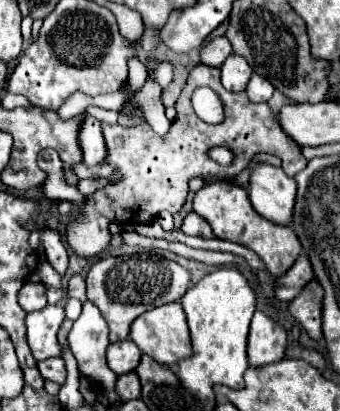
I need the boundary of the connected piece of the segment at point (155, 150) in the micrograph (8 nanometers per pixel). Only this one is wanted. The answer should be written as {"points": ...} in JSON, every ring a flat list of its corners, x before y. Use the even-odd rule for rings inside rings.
{"points":[[198,64,190,70,186,86,176,102,176,120,172,122,166,136,158,136,146,122,138,126,124,128,120,124,102,122,102,134,106,140,108,156,104,164,114,164,122,172,122,180,118,184,108,184,98,188,94,194,86,196,86,202,80,204,78,216,66,226,66,242,68,246,82,258,92,258,104,252,110,244,110,224,148,224,160,212,176,214,186,196,188,196,188,180,192,176,236,176,240,174,254,154,274,154,282,160,282,168,288,176,298,174,308,160,300,154,300,146,294,144,280,128,276,114,268,108,268,104,254,104,248,100,246,92,226,92,220,84,220,70],[210,86,224,104,224,122,206,124,202,122,192,106,190,96,194,88],[214,146,224,146,234,154,230,166,222,166,210,158,210,150]]}

